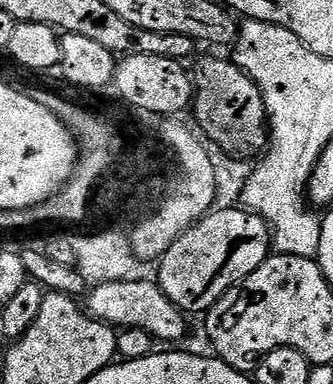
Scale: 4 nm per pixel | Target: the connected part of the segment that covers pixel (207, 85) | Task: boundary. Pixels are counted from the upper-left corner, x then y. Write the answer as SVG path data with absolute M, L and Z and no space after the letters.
M209 57L202 63L201 70L195 73L191 113L201 124L200 132L205 132L210 137L208 140L225 153L245 159L250 156L248 153L260 154L266 148L267 118L263 95L257 84L232 60Z

